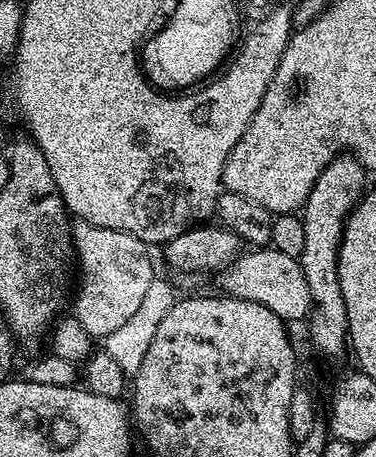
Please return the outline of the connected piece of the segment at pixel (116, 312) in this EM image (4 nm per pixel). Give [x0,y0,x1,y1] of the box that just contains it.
[71,219,155,338]

